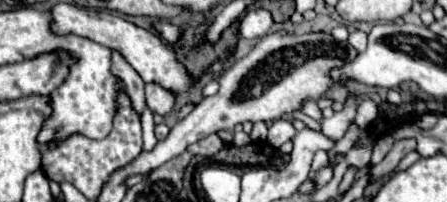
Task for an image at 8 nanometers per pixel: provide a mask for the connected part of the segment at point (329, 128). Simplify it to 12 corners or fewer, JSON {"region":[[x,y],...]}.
{"region":[[347,95],[343,111],[321,125],[327,137],[339,141],[355,119],[359,97]]}

